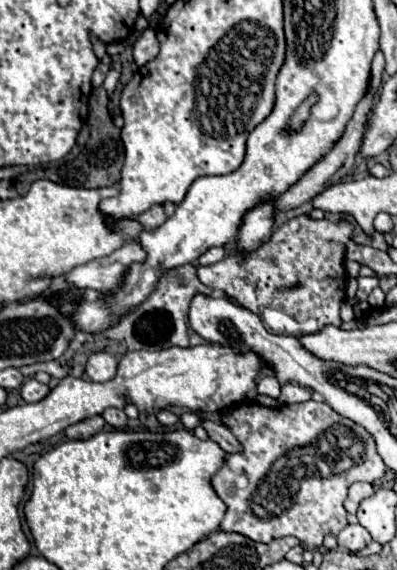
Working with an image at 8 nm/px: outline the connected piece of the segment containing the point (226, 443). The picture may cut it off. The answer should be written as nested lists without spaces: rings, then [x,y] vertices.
[[[203,419],[201,425],[207,429],[209,437],[211,437],[215,443],[219,443],[219,447],[225,449],[227,453],[241,453],[241,451],[243,451],[243,447],[239,445],[237,437],[235,437],[227,427],[223,427],[223,425],[215,425],[215,423],[207,421],[207,419]]]

